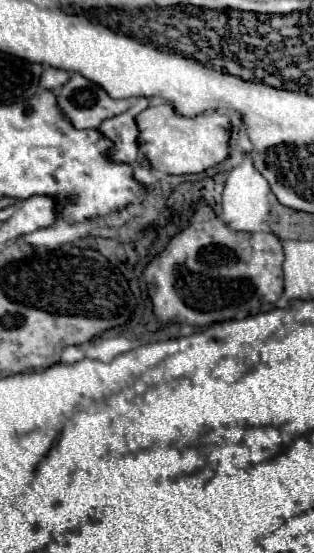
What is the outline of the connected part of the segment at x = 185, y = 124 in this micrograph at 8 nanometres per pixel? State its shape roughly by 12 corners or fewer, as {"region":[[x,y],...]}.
{"region":[[152,99],[138,149],[158,171],[200,173],[228,155],[230,125]]}

